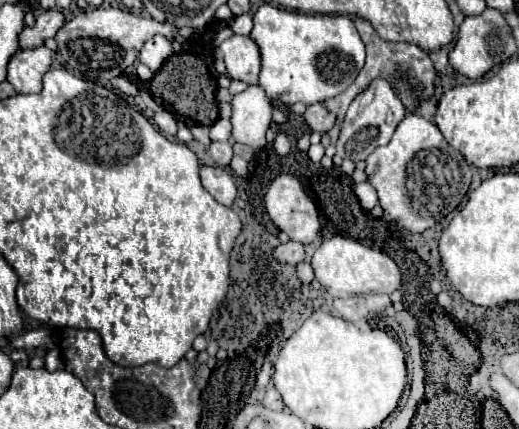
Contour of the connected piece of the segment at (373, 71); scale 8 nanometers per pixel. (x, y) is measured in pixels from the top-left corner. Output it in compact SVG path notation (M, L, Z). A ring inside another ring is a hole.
M354 19L354 25L356 25L356 29L358 29L358 33L360 33L360 37L362 37L362 41L364 41L364 45L366 45L366 65L364 65L364 69L360 71L360 75L356 77L356 81L354 81L344 93L340 93L340 95L334 97L334 99L324 101L324 107L326 107L328 111L334 111L334 113L336 113L336 123L334 123L334 127L328 131L330 137L332 137L332 141L338 139L342 119L344 119L346 109L348 109L348 105L352 103L352 99L354 99L358 93L362 93L362 91L370 85L370 81L378 79L378 77L382 77L382 79L386 79L386 81L390 81L390 83L394 85L396 95L402 97L402 103L406 105L406 111L408 111L408 113L414 113L416 107L418 107L422 101L434 97L436 69L434 69L434 65L432 65L432 61L430 61L430 55L428 55L424 49L420 49L418 45L412 45L412 43L390 43L390 41L384 41L384 39L380 39L380 37L376 35L376 31L372 29L372 25L370 25L368 21L364 21L364 19Z

